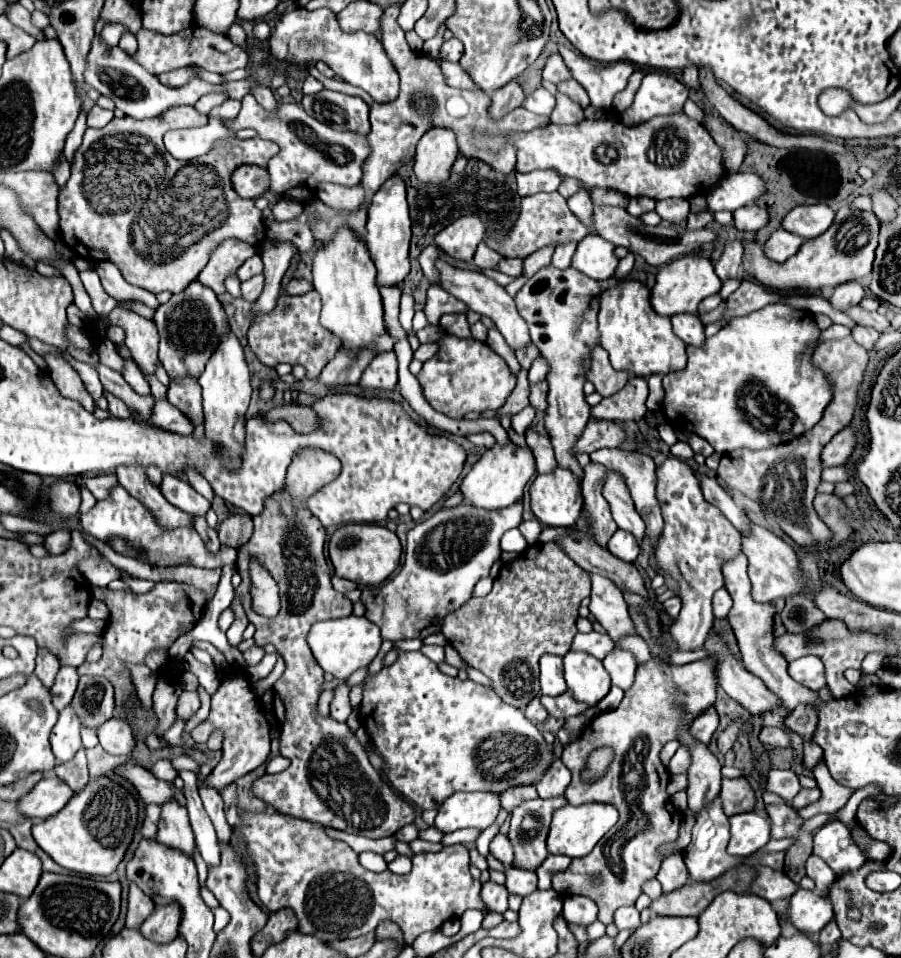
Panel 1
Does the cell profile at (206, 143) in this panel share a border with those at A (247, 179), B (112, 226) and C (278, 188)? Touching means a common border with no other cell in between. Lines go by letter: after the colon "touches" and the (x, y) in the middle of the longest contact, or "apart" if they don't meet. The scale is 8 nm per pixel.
A: apart
B: touches (190, 128)
C: touches (233, 119)

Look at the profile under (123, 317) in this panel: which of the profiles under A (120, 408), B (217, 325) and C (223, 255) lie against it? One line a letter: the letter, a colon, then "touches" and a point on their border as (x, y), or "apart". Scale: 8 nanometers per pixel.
A: apart
B: touches (158, 339)
C: apart

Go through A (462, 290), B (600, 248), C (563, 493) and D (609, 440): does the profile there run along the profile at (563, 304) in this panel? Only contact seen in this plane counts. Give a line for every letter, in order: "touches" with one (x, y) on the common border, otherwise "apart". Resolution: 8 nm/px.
A: touches (524, 319)
B: touches (584, 273)
C: touches (571, 472)
D: touches (578, 437)

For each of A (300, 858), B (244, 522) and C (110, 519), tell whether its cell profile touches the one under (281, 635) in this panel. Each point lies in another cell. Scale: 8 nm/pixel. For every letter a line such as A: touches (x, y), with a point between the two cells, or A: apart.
A: touches (299, 818)
B: touches (251, 534)
C: touches (235, 557)

